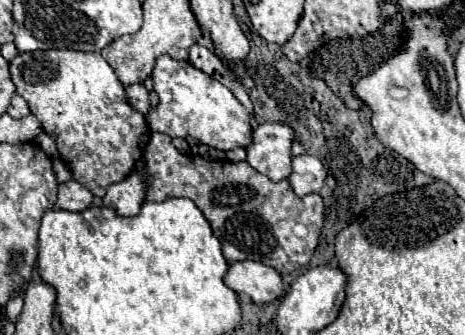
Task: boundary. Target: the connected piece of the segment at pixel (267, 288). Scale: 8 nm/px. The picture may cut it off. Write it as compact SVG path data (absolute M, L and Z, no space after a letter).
M253 260L229 264L225 284L237 294L247 294L253 304L273 302L283 294L283 282L279 272L271 266Z

